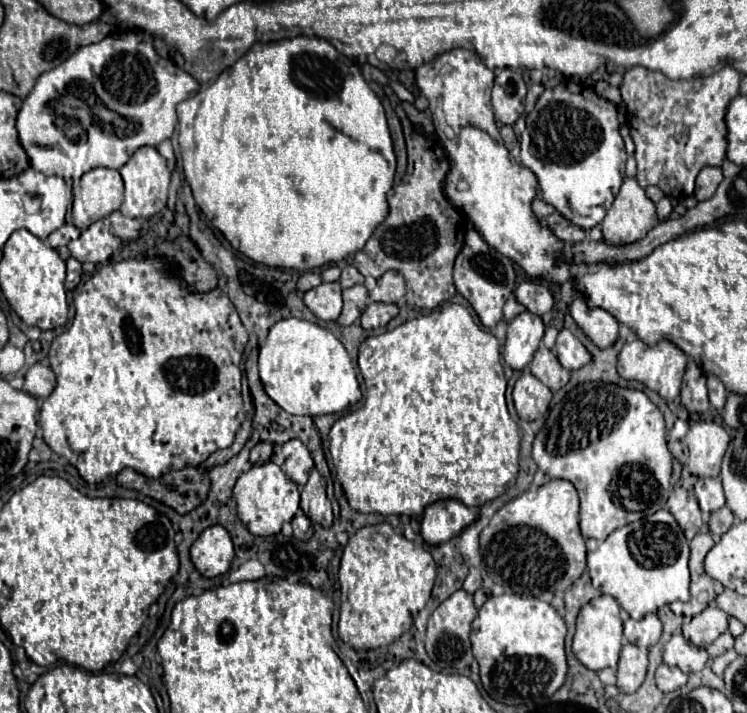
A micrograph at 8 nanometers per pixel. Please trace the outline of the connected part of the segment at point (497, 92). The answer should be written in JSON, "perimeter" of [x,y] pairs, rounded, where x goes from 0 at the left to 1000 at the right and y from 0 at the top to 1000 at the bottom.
{"perimeter":[[[664,116],[659,125],[659,153],[667,173],[688,175],[701,158],[701,144],[691,133],[677,130],[677,125]]]}

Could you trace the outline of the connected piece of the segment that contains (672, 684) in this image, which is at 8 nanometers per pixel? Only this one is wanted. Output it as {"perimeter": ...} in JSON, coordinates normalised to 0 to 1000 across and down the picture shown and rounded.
{"perimeter":[[[886,930],[878,938],[878,958],[881,958],[881,966],[889,969],[889,972],[916,964],[918,955],[921,955],[921,947],[913,944],[908,935],[894,935],[894,933]]]}

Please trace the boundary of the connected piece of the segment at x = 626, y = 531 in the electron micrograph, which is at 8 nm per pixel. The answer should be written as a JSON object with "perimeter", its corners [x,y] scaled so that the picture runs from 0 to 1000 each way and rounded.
{"perimeter":[[[884,714],[817,748],[795,776],[787,776],[787,801],[801,829],[819,835],[846,868],[859,868],[886,849],[924,840],[921,781],[924,764],[910,736],[894,714]]]}

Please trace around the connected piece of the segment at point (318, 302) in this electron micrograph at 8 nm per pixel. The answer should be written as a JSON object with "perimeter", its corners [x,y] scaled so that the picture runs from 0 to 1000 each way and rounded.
{"perimeter":[[[431,397],[407,411],[410,431],[434,450],[450,450],[458,436],[458,403],[455,397]]]}

